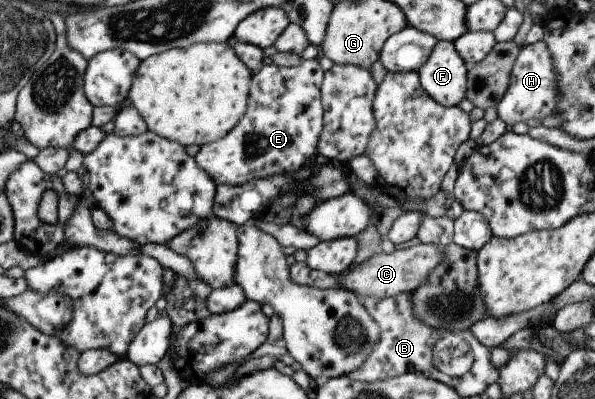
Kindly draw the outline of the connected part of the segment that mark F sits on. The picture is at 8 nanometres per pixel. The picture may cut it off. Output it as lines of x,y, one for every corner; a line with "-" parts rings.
438,41
433,46
429,57
416,72
418,73
420,88
439,105
455,107
461,99
466,97
467,67
455,51
453,42

